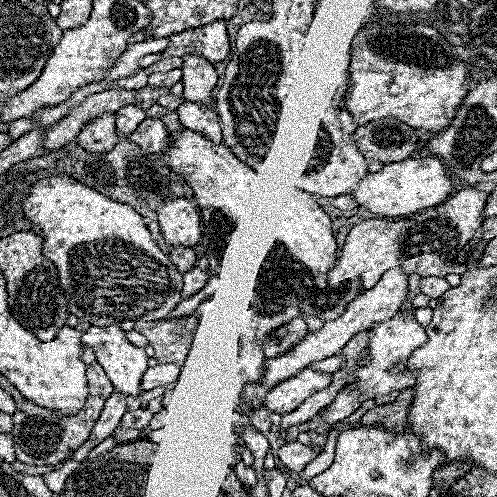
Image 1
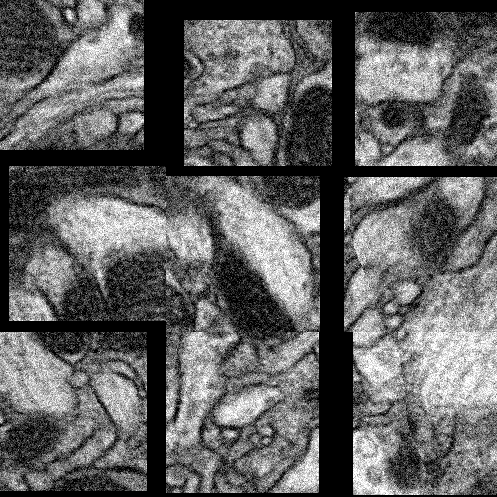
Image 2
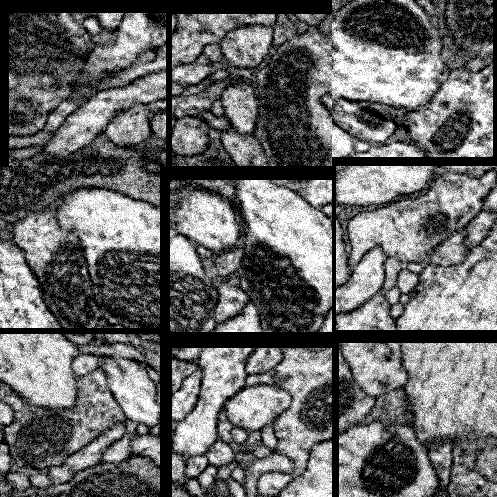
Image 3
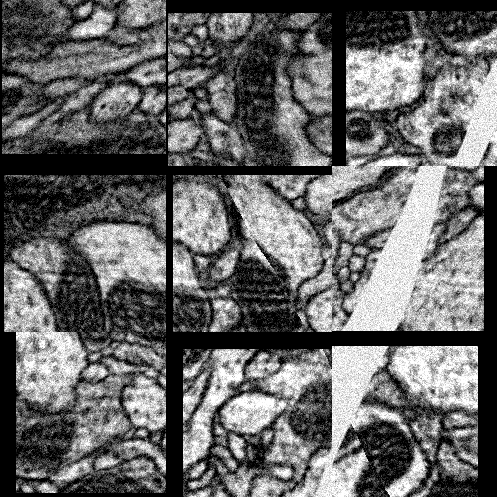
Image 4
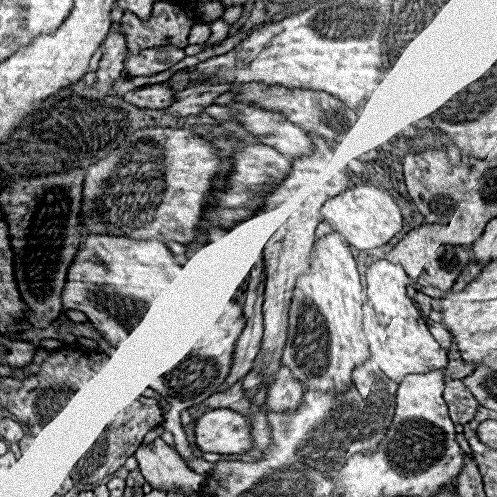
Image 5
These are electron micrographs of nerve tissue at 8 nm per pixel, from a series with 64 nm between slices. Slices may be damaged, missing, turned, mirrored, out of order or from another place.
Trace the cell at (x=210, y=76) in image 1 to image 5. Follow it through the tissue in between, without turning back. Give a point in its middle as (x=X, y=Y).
(x=275, y=129)

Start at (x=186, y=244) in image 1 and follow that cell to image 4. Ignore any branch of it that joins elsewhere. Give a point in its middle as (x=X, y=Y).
(x=197, y=213)

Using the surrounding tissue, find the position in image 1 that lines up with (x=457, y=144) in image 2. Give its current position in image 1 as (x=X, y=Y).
(x=455, y=171)

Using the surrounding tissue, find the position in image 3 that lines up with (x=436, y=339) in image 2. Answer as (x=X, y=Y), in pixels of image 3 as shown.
(x=428, y=358)

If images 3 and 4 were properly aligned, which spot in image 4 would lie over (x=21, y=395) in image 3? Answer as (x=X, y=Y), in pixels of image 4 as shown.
(x=23, y=408)

